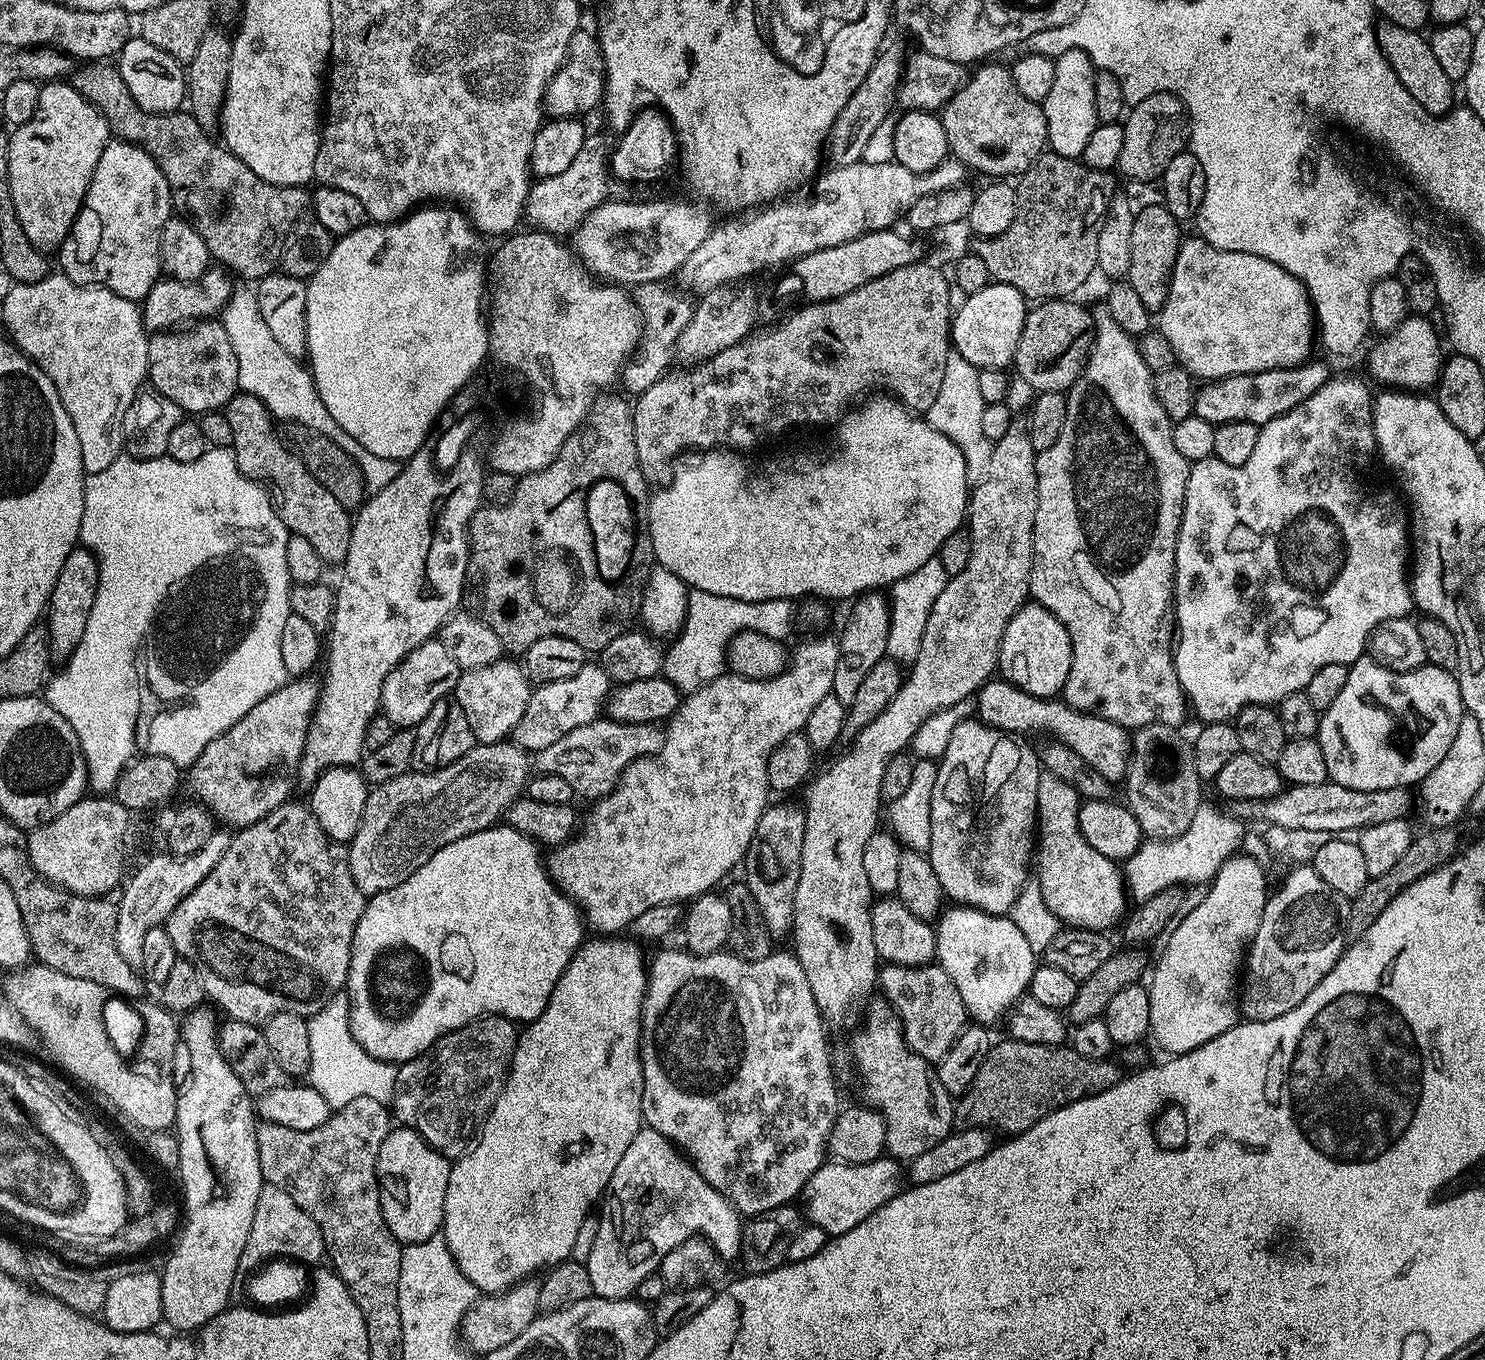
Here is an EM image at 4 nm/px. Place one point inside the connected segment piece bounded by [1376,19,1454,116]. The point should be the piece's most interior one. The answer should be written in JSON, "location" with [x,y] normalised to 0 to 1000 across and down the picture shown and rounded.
{"location":[951,43]}

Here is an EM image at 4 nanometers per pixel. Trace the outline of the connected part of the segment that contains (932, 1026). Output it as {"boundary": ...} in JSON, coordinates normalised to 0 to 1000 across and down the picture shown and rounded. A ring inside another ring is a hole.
{"boundary":[[[596,708],[591,715],[591,726],[595,729],[593,729],[595,735],[606,748],[611,770],[624,779],[632,781],[653,752],[652,740],[648,737],[648,731],[645,731],[642,722],[640,722],[632,708],[622,709],[620,712]]]}

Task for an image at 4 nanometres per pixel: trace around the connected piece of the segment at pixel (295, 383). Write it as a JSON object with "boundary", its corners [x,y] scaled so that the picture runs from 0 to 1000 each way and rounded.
{"boundary":[[[160,211],[154,220],[154,224],[147,230],[147,235],[155,249],[155,254],[158,254],[158,263],[160,263],[161,288],[168,288],[172,294],[176,294],[187,310],[209,313],[209,316],[220,319],[220,322],[230,328],[230,331],[236,334],[240,332],[242,335],[241,335],[242,349],[248,363],[263,357],[263,354],[268,351],[271,343],[270,339],[255,337],[255,334],[249,334],[249,331],[243,329],[241,324],[236,322],[236,319],[233,319],[230,313],[228,313],[228,310],[222,307],[222,301],[220,301],[214,290],[209,273],[200,263],[193,260],[193,257],[187,254],[185,246],[182,246],[182,242],[176,234],[176,228],[174,228],[172,214],[169,211]]]}

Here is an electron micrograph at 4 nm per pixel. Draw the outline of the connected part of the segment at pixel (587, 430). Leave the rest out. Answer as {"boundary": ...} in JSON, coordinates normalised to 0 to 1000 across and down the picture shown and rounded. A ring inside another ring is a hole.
{"boundary":[[[412,290],[405,290],[399,298],[396,308],[393,310],[390,316],[385,318],[385,322],[380,326],[378,331],[373,337],[373,340],[370,340],[370,343],[362,347],[358,347],[356,350],[349,351],[347,353],[345,365],[341,371],[339,373],[325,372],[315,385],[314,438],[316,442],[318,440],[319,446],[317,445],[317,446],[319,448],[320,452],[323,453],[325,457],[327,457],[327,460],[330,460],[330,463],[333,463],[333,466],[335,466],[337,477],[340,480],[352,481],[357,475],[360,475],[360,472],[362,472],[362,469],[378,468],[389,472],[389,475],[392,475],[394,480],[401,481],[405,476],[411,475],[411,472],[413,472],[413,469],[424,464],[424,460],[416,456],[416,454],[420,454],[420,451],[419,453],[416,453],[416,451],[404,453],[405,447],[403,446],[403,443],[408,441],[408,438],[407,438],[408,434],[401,432],[401,431],[392,431],[392,428],[391,428],[391,431],[385,431],[385,416],[373,416],[374,413],[377,415],[377,409],[378,409],[377,406],[372,406],[372,407],[361,406],[361,401],[357,401],[357,399],[361,399],[361,391],[356,390],[356,387],[357,387],[356,379],[358,379],[358,376],[362,378],[362,375],[365,375],[365,371],[366,371],[365,368],[368,368],[369,362],[370,362],[368,354],[373,347],[376,347],[376,344],[381,346],[381,349],[377,350],[377,354],[380,351],[385,357],[389,356],[388,353],[385,353],[387,349],[389,349],[389,347],[393,349],[393,353],[391,356],[395,356],[401,350],[411,349],[411,354],[418,355],[422,363],[427,363],[430,366],[432,366],[432,363],[438,363],[438,356],[434,352],[434,347],[431,344],[430,331],[427,325],[426,298],[424,295],[422,297],[418,291],[409,290]],[[399,438],[403,438],[403,443],[400,443]]]}

